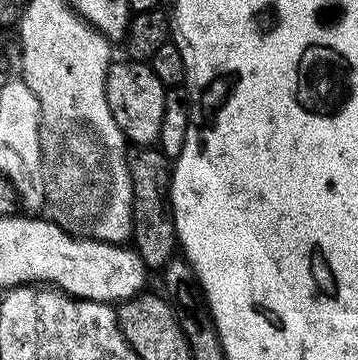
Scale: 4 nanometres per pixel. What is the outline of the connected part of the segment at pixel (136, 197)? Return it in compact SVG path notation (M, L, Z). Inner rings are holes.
M156 146L137 147L130 150L128 156L131 189L133 190L133 237L131 243L146 268L160 269L169 259L174 258L179 247L173 220L173 204L169 201L171 161Z

